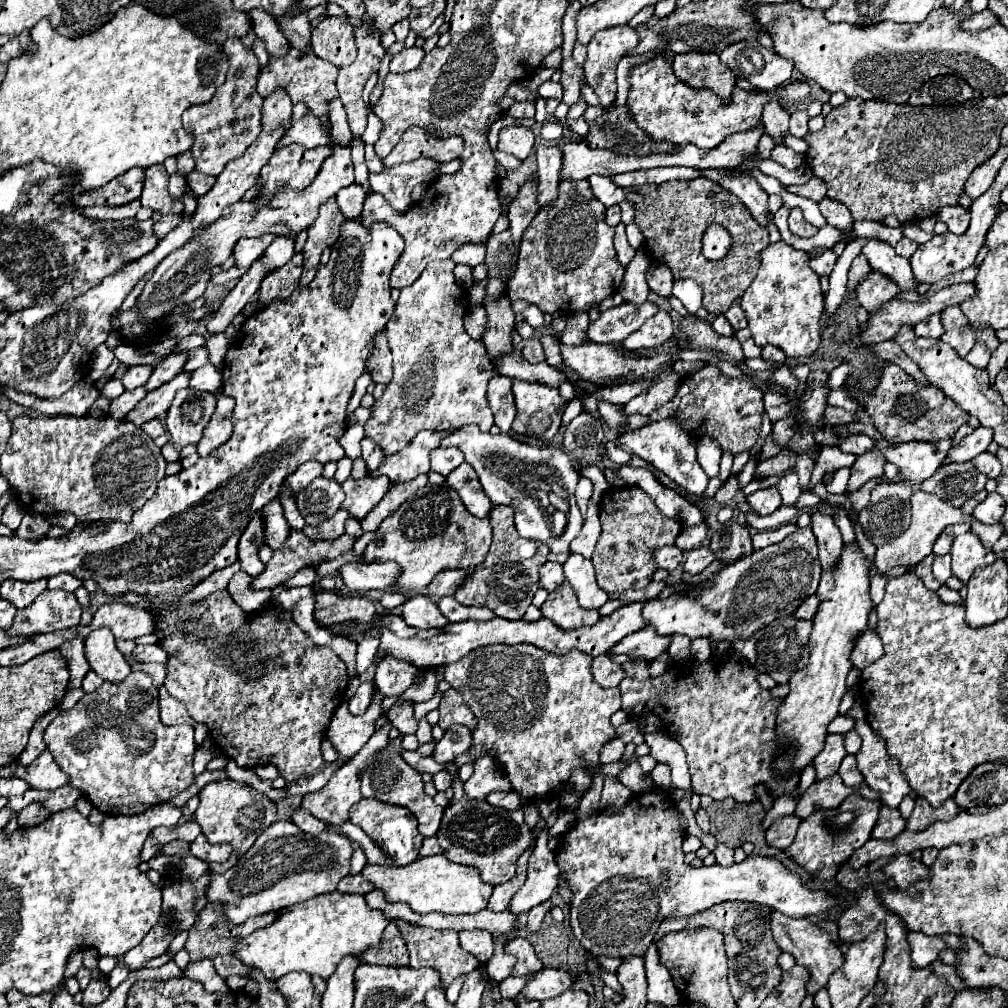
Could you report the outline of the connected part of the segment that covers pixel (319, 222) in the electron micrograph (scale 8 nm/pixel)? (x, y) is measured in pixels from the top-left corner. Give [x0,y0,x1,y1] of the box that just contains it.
[304,198,344,268]

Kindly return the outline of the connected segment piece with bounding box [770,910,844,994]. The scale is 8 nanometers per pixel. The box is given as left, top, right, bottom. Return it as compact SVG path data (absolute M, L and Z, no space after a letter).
M772 912L770 914L772 920L772 932L774 932L774 940L776 944L780 944L782 952L790 952L796 958L796 964L802 964L808 972L810 972L810 980L808 980L808 994L816 994L820 988L824 988L828 984L830 974L834 974L842 962L844 962L844 954L840 952L840 948L830 940L828 932L820 930L812 920L808 918L790 918L786 914L780 912Z

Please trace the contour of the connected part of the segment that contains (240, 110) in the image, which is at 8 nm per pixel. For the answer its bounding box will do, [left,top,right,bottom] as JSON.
[182,38,262,176]

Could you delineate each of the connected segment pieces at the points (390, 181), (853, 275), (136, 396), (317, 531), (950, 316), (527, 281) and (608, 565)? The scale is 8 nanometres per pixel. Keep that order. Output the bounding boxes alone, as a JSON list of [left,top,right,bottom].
[[368,158,438,210],[848,254,872,290],[108,386,145,420],[304,510,352,542],[940,306,976,358],[508,180,624,314],[592,486,682,598]]

